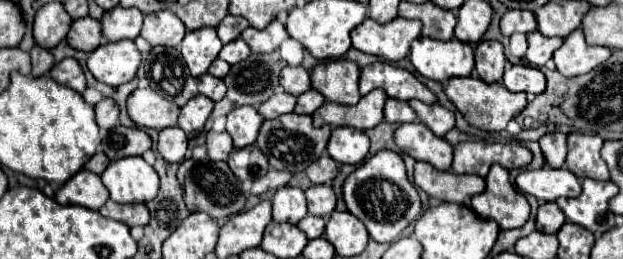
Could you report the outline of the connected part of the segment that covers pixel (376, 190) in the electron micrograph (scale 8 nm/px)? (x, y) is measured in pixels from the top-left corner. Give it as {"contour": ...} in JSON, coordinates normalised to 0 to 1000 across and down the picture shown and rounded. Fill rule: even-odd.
{"contour":[[[607,583],[584,622],[552,699],[552,776],[559,815],[575,838],[600,931],[636,931],[636,915],[671,838],[674,761],[665,714],[658,714],[648,622],[632,583]]]}

